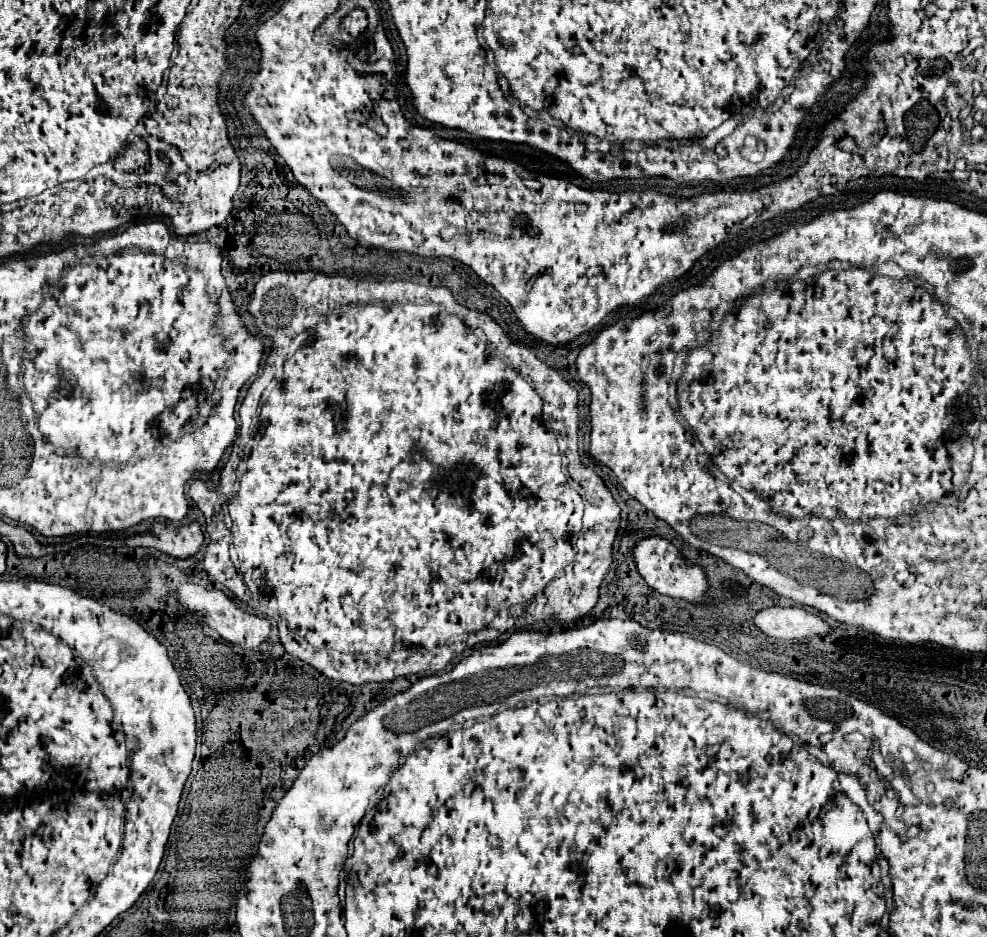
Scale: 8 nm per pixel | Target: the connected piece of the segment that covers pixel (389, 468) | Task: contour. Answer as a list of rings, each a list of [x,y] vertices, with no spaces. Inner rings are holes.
[[[270,270],[256,282],[248,312],[254,316],[258,332],[272,340],[272,348],[266,366],[252,382],[240,405],[240,430],[232,444],[232,454],[220,472],[220,480],[216,484],[198,480],[190,486],[191,506],[182,521],[189,523],[189,515],[192,514],[204,517],[204,514],[224,512],[223,509],[226,509],[226,519],[229,519],[226,524],[232,530],[232,540],[210,540],[202,562],[195,558],[176,559],[182,562],[184,578],[181,582],[222,590],[244,612],[248,612],[244,607],[259,605],[278,620],[282,618],[282,626],[278,624],[279,640],[286,652],[310,664],[326,678],[348,684],[388,682],[408,674],[440,672],[454,656],[478,644],[494,642],[502,634],[530,628],[535,622],[578,620],[594,608],[598,602],[598,586],[612,564],[612,542],[620,526],[620,508],[604,486],[604,481],[580,460],[578,394],[556,370],[540,362],[528,348],[512,344],[504,330],[488,314],[460,306],[446,286],[424,286],[406,280],[361,281],[316,270]],[[334,288],[338,288],[344,296],[350,294],[350,300],[334,298]]]

